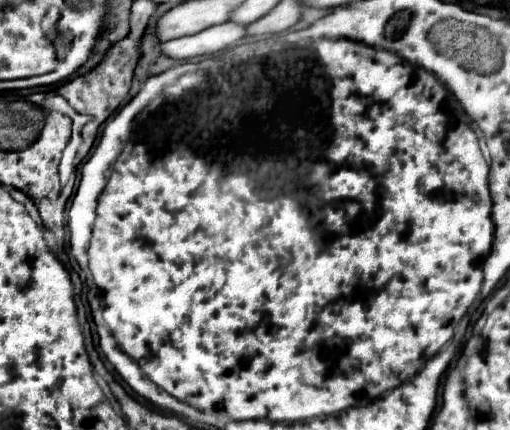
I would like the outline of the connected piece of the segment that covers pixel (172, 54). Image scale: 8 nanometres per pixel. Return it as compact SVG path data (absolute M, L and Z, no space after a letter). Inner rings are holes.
M224 22L224 24L206 28L198 34L192 34L192 36L182 36L182 38L162 42L160 50L168 58L184 60L184 58L194 58L194 56L218 52L218 50L226 48L228 44L240 40L244 34L246 34L246 26L234 24L234 22Z

